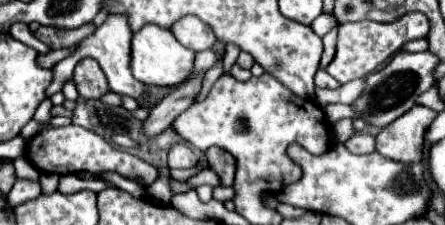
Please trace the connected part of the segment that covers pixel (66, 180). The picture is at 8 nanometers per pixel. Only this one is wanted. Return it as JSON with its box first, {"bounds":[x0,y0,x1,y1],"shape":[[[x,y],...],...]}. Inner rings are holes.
{"bounds":[57,174,108,194],"shape":[[[67,174],[60,177],[57,190],[64,194],[72,194],[85,189],[98,193],[104,188],[108,188],[104,180],[82,180],[74,174]]]}

